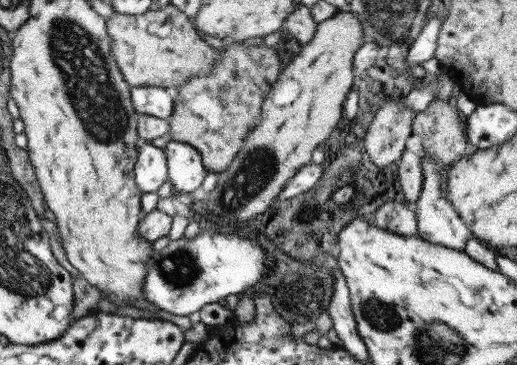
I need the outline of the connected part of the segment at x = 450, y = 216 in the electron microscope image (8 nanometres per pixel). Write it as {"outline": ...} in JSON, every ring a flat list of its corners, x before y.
{"outline":[[425,154,421,157,421,164,423,167,423,180,422,194,414,205,415,214,417,215,417,236,438,245,444,245,458,251,465,251,465,243,473,237,472,232,468,226,463,222,458,215,457,210,442,193,442,174,440,169,444,165,439,165,431,155]]}

